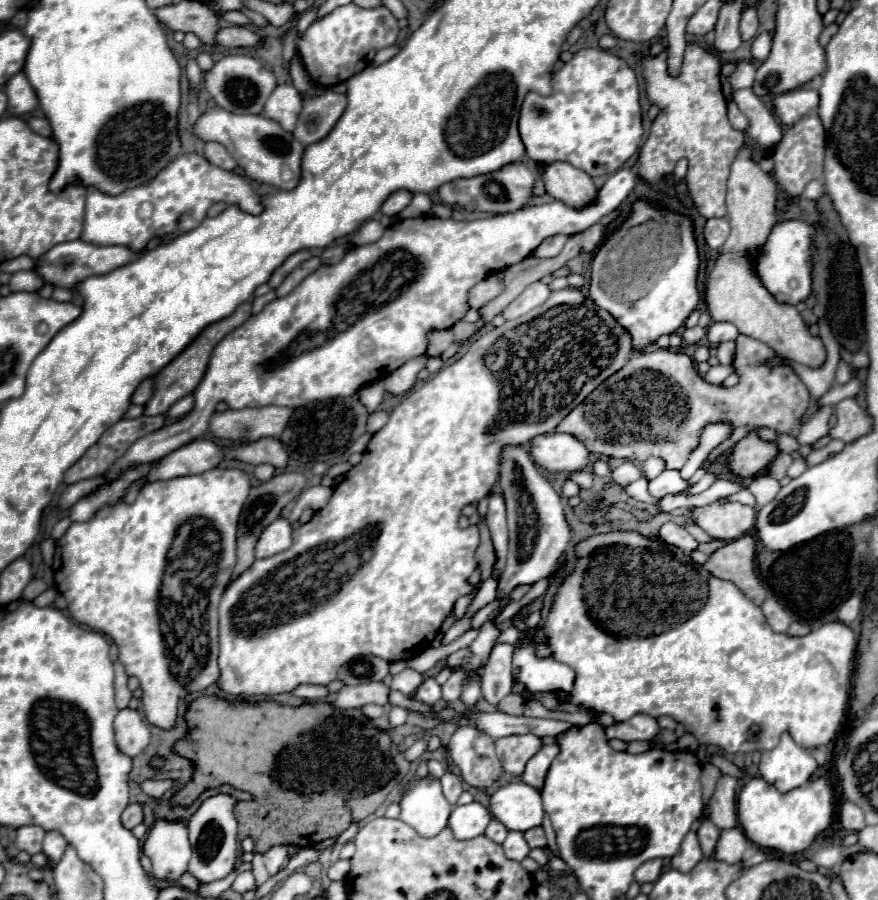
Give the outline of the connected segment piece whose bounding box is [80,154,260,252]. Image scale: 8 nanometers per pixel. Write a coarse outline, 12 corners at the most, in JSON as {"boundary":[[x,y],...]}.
{"boundary":[[198,154],[118,196],[88,186],[80,240],[142,252],[214,202],[258,214],[246,178]]}

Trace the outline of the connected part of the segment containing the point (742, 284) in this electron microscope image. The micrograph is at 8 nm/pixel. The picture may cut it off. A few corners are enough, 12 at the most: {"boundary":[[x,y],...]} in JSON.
{"boundary":[[744,146],[726,196],[730,236],[708,276],[714,322],[822,368],[826,348],[756,262],[778,186]]}

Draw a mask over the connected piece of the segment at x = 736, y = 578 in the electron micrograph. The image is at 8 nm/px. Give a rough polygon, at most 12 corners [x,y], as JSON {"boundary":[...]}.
{"boundary":[[754,538],[716,550],[704,568],[754,604],[766,588],[754,570]]}

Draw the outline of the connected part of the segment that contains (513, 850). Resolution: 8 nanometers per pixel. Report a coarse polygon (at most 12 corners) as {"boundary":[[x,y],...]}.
{"boundary":[[510,832],[502,844],[510,860],[524,860],[530,846],[524,832]]}

